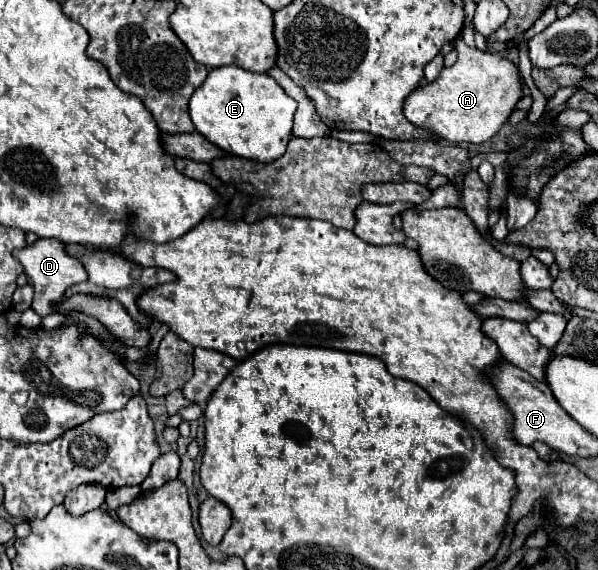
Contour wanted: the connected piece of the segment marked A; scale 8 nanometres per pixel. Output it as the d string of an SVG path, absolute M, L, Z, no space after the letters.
M457 40L455 48L459 52L457 62L451 68L443 68L433 82L419 84L409 94L409 98L405 98L403 114L411 124L425 128L425 130L431 130L431 134L435 134L443 140L449 140L453 144L459 144L459 142L483 144L491 136L497 134L497 130L503 126L503 122L515 110L515 104L521 100L521 76L519 76L519 70L513 62L509 62L497 54L469 48L469 46L465 46L463 40Z

